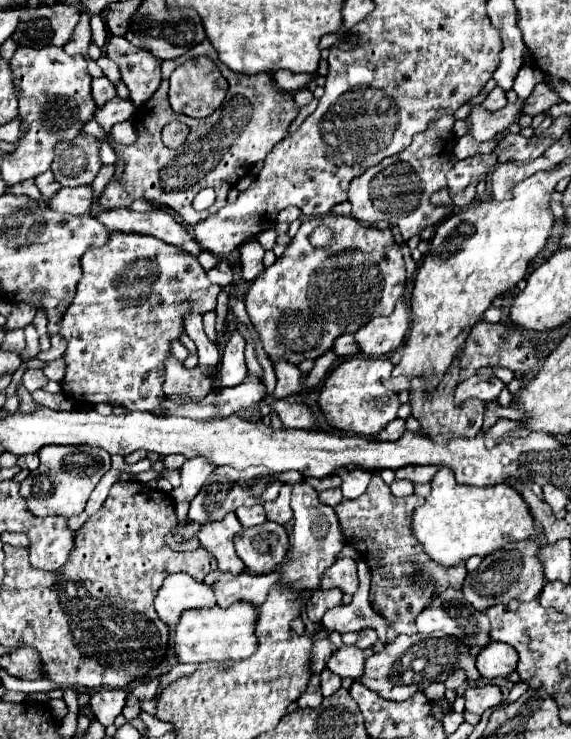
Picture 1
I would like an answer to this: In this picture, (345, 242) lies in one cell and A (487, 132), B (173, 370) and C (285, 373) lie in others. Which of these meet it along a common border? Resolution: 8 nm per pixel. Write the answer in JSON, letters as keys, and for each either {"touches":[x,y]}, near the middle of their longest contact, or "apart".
{"A":"apart","B":"apart","C":{"touches":[286,361]}}

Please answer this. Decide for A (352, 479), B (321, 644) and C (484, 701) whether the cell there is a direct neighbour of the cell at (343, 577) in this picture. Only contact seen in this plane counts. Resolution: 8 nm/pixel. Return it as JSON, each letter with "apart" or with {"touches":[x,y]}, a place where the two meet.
{"A":"apart","B":"apart","C":"apart"}

